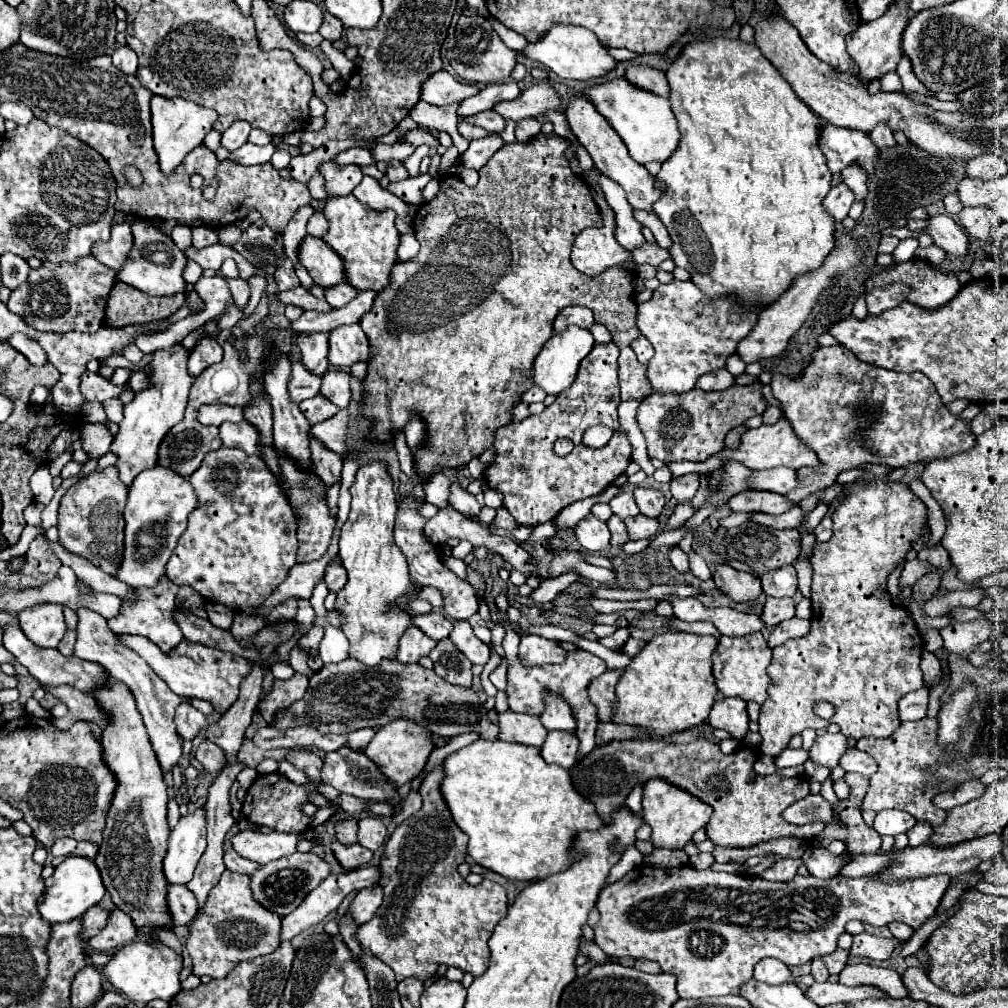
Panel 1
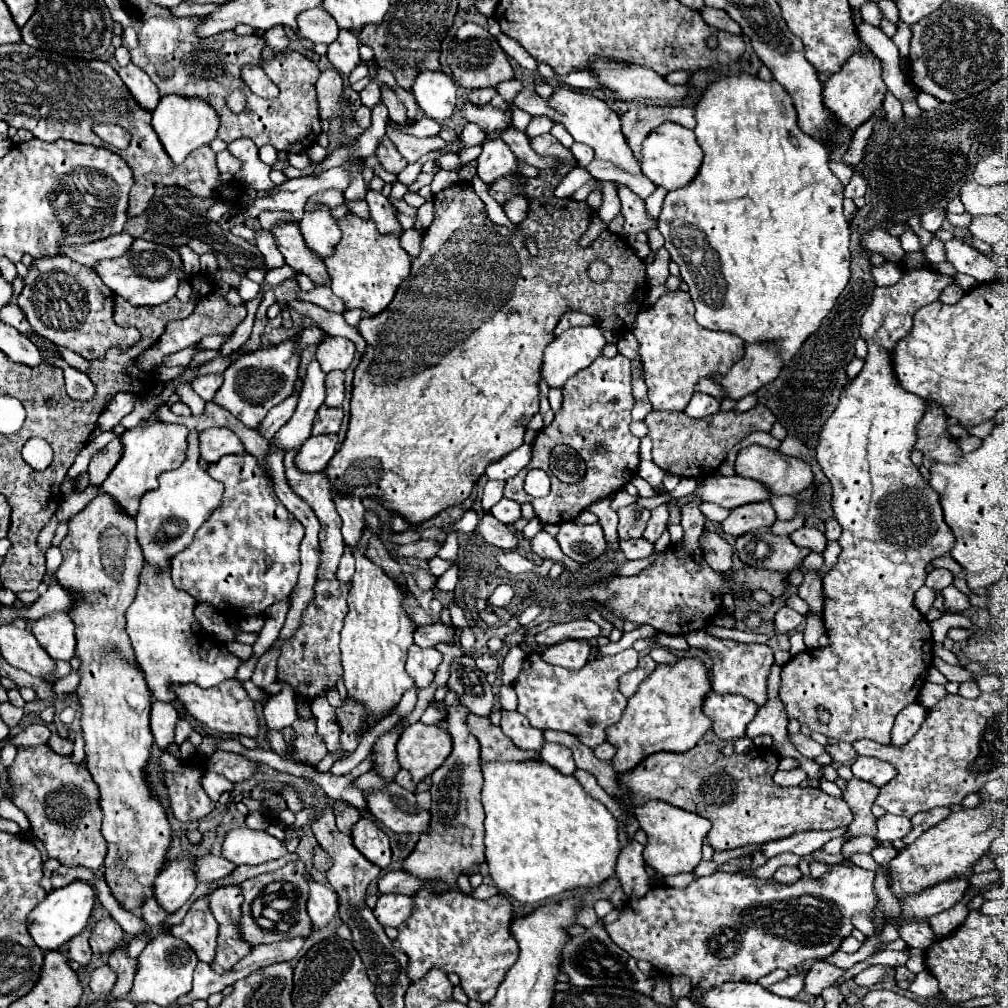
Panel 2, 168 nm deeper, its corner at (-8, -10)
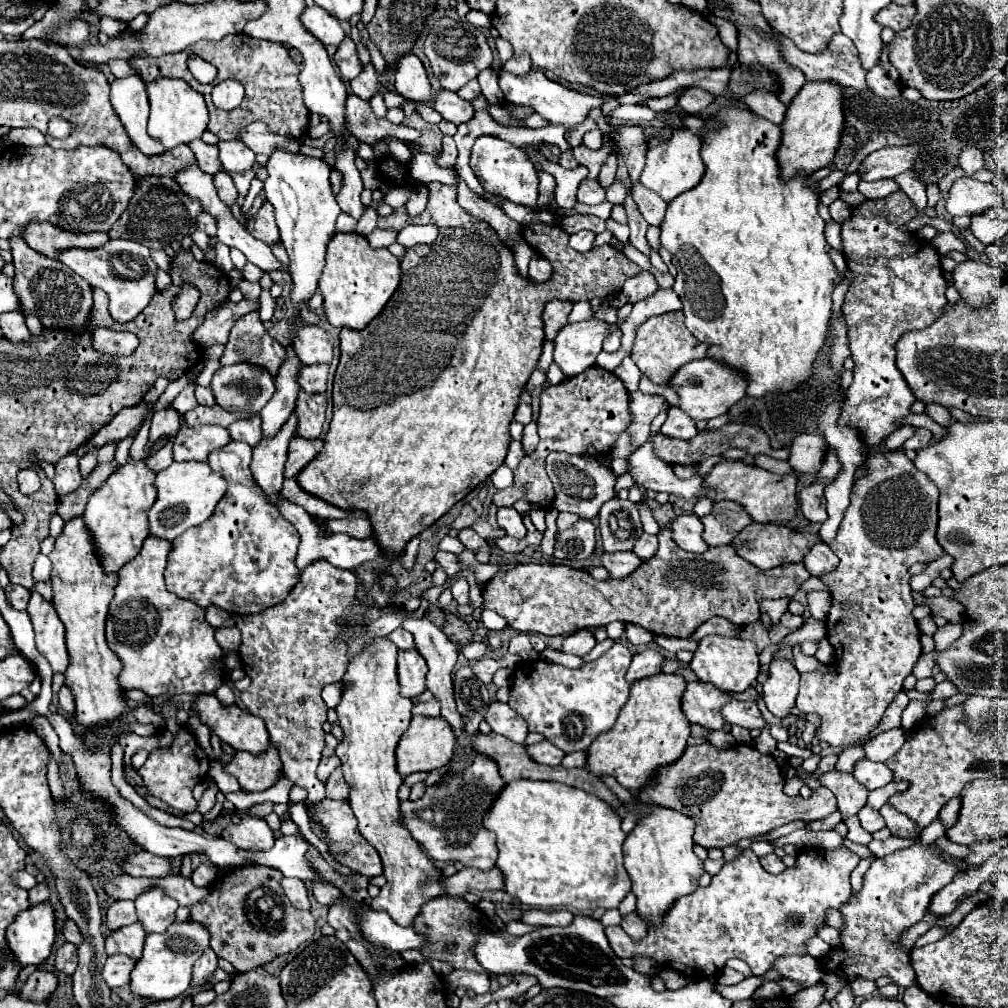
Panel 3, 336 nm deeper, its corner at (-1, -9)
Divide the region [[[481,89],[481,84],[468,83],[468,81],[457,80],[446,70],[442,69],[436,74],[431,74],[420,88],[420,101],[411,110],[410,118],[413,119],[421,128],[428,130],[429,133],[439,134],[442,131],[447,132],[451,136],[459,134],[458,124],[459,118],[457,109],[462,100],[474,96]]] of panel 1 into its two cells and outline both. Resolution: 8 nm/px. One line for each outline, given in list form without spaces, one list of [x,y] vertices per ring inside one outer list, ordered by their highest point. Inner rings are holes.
[[[442,69],[431,74],[420,88],[420,101],[434,106],[448,106],[451,103],[461,103],[462,100],[474,96],[481,89],[481,84],[457,80]]]
[[[419,101],[417,106],[411,110],[410,118],[421,128],[429,133],[439,134],[442,131],[451,136],[459,134],[459,118],[457,114],[459,103],[451,103],[448,106],[434,106],[427,102]]]

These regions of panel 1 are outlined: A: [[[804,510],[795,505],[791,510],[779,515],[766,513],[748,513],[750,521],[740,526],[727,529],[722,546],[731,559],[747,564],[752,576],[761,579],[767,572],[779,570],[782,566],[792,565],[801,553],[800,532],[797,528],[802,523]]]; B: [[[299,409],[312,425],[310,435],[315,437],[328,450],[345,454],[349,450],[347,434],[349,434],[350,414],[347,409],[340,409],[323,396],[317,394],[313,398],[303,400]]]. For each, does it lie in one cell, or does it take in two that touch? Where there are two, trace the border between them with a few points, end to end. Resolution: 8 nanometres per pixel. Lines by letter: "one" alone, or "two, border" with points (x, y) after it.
A: two, border (749, 521), (760, 522), (778, 529), (790, 527), (796, 529)
B: two, border (339, 408), (331, 417), (312, 425)

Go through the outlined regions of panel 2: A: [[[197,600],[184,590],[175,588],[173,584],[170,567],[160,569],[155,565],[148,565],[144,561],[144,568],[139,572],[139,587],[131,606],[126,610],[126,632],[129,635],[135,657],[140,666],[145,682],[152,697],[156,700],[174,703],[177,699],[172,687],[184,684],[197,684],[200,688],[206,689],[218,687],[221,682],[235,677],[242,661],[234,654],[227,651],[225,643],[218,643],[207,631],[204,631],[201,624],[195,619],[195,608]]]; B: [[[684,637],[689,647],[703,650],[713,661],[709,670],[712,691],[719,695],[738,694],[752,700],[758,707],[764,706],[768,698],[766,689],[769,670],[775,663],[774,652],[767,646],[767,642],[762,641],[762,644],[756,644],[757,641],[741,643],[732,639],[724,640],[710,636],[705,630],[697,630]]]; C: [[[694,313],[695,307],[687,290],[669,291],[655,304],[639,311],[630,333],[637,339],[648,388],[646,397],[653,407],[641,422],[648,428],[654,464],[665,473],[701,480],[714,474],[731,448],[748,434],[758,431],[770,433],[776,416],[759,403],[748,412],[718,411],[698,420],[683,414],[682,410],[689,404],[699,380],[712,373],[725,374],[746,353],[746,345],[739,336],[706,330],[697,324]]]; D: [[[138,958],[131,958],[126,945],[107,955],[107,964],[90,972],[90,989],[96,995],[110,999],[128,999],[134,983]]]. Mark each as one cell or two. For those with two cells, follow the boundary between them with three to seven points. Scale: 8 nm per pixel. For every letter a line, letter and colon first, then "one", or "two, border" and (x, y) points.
A: one
B: one
C: two, border (653, 410), (667, 410), (681, 411)
D: two, border (107, 963), (117, 975), (108, 996)

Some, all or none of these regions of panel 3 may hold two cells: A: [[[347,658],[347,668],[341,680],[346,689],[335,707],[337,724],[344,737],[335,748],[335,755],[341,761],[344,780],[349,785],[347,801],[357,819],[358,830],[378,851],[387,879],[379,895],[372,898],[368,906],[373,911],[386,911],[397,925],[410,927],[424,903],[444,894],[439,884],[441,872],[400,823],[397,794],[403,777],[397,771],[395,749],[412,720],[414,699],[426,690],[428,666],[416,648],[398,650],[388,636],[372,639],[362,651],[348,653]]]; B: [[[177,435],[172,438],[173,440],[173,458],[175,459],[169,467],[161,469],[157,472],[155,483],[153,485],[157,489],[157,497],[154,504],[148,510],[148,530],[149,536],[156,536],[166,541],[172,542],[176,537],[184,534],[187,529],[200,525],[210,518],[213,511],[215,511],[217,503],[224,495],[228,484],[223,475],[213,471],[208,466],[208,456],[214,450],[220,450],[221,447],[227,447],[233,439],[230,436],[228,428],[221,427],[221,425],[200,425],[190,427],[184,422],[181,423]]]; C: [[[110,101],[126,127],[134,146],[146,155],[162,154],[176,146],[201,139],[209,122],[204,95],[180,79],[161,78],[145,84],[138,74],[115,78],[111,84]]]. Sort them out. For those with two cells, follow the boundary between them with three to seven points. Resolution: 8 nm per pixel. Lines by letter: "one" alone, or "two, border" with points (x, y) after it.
A: two, border (398, 650), (396, 663), (400, 693), (413, 699)
B: two, border (174, 460), (191, 459), (206, 462)
C: two, border (146, 84), (149, 104), (146, 131), (149, 136), (165, 149)

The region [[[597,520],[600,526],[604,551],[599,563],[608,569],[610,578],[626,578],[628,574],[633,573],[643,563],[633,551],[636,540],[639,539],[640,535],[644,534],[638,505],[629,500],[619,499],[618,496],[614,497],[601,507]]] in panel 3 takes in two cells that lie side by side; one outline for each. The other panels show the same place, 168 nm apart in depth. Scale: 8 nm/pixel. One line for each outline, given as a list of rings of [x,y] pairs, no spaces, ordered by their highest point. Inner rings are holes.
[[[618,496],[604,503],[597,520],[605,553],[633,550],[636,540],[644,534],[638,505]]]
[[[633,550],[615,551],[615,553],[605,553],[601,556],[599,563],[608,569],[610,578],[626,578],[633,573],[643,561]]]

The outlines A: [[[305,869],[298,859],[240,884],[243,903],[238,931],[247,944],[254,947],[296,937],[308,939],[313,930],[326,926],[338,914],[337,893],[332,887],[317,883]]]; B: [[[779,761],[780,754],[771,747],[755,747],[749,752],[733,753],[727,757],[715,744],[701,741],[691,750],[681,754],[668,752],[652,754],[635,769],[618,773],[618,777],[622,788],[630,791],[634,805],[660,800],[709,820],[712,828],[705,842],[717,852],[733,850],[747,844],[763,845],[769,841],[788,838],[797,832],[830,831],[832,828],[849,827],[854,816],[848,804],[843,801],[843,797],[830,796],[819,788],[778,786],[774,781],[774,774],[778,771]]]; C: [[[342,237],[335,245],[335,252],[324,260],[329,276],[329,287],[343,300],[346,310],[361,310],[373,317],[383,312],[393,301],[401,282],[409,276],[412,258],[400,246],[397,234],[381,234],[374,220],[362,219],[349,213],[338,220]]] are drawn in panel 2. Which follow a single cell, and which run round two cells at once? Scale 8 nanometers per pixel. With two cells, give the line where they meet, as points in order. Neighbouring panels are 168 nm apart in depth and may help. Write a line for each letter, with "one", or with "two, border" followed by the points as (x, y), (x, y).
A: two, border (305, 871), (303, 875), (307, 882), (305, 906), (313, 929)
B: one
C: one

